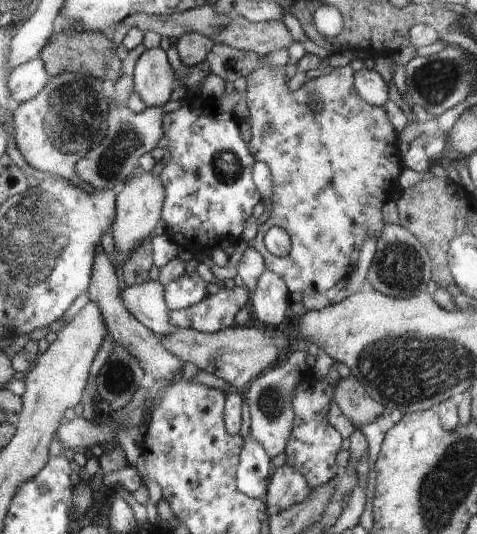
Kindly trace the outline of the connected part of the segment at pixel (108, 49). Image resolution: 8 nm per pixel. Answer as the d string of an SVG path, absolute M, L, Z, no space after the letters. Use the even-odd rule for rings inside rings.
M55 32L50 43L44 47L41 59L49 78L71 72L92 74L95 79L103 80L103 85L111 85L111 96L115 91L117 74L122 69L122 61L118 59L116 45L106 33L101 32L84 32L69 37Z

